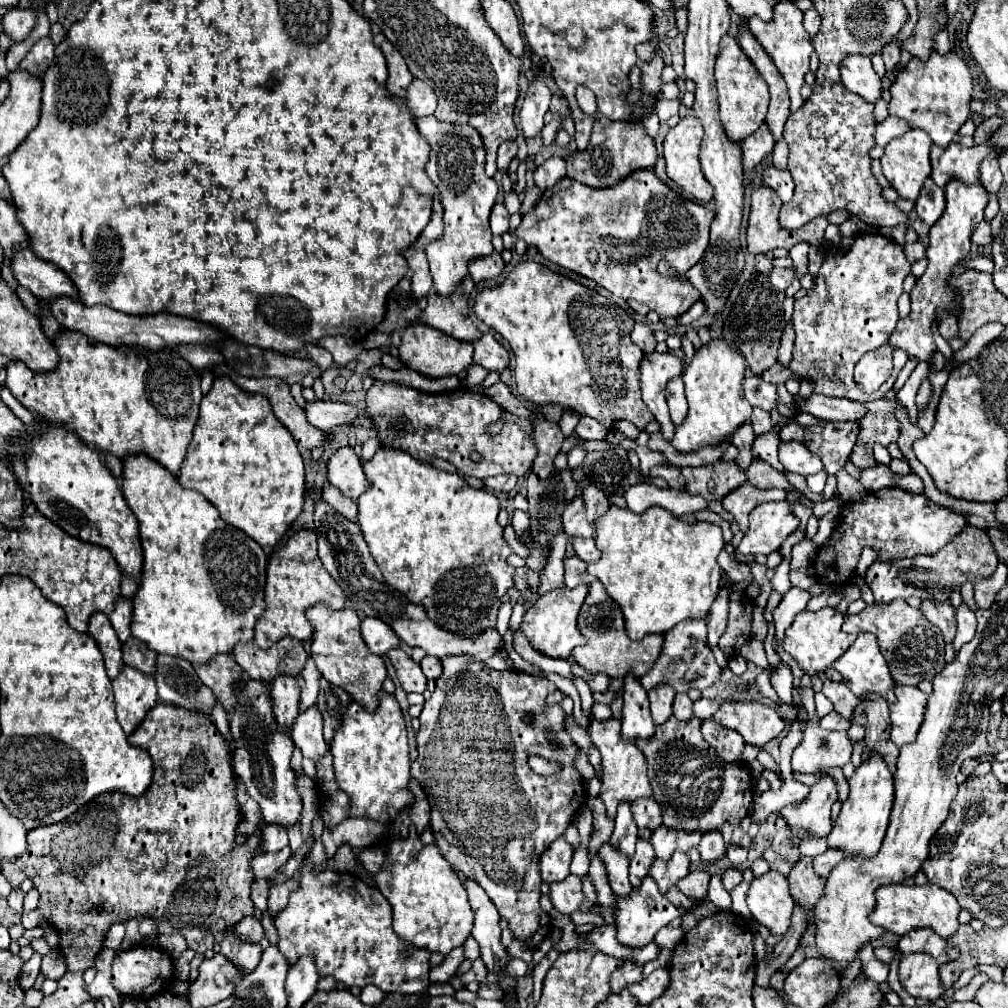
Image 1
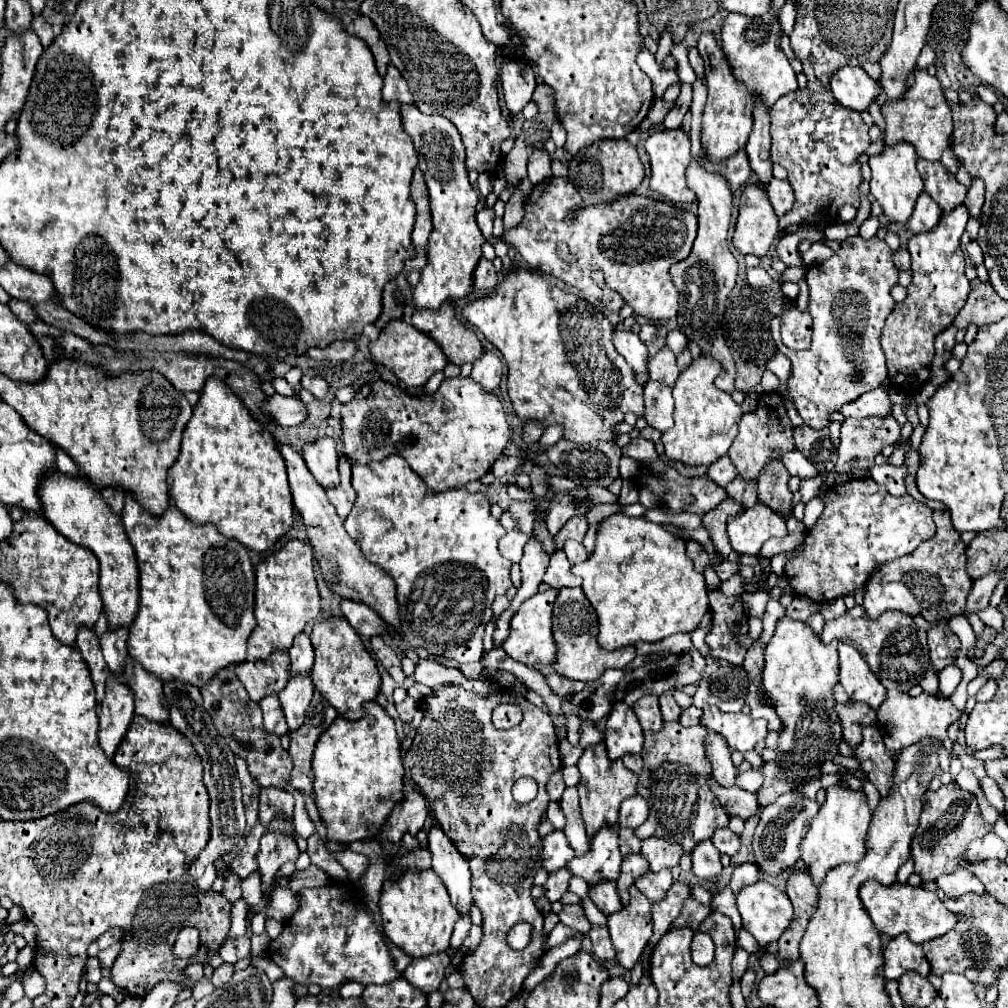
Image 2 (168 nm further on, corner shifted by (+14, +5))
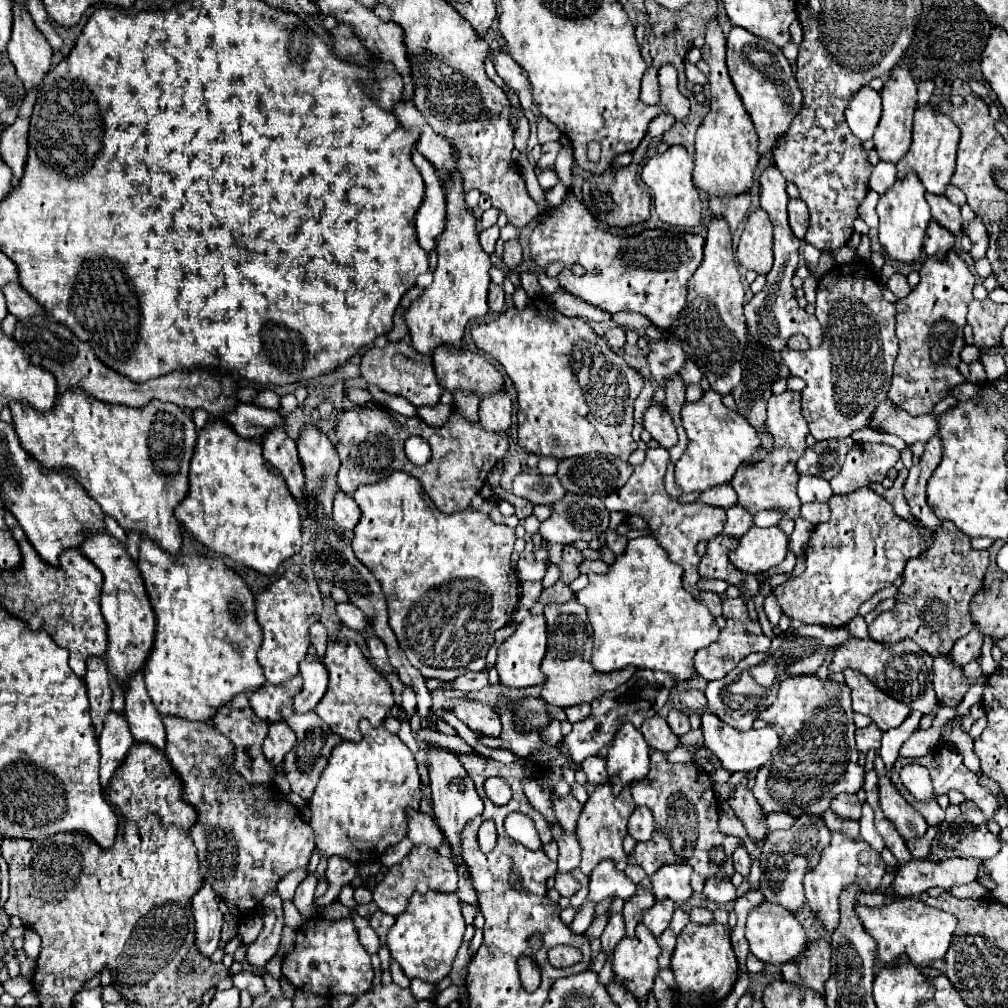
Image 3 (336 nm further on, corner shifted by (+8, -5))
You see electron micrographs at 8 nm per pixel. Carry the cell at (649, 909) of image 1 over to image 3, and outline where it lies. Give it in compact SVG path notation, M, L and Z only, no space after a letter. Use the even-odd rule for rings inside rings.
M639 924L639 932L633 938L623 938L613 954L615 980L625 986L635 998L645 998L659 974L659 944L649 936L647 928Z

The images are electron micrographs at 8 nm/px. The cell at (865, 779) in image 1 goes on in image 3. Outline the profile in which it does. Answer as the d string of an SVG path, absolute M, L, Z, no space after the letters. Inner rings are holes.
M833 832L831 844L823 850L821 862L817 864L817 868L807 872L807 876L805 876L807 904L813 910L813 914L817 914L825 932L833 934L835 928L839 926L839 896L841 896L841 892L851 884L859 886L861 892L875 892L877 886L881 884L883 876L885 876L885 862L865 840L851 840L839 832Z

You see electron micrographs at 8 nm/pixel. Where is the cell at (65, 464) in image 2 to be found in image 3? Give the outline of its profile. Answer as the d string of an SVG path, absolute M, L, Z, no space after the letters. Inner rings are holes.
M105 516L105 525L109 534L111 534L116 539L120 540L120 542L125 543L127 534L126 532L119 526L119 524L111 517Z

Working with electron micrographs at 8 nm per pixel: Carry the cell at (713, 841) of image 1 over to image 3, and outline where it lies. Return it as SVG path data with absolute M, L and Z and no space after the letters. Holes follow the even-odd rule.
M717 874L715 878L709 878L703 894L705 894L705 898L709 898L715 904L729 904L729 902L737 900L735 886L723 874Z

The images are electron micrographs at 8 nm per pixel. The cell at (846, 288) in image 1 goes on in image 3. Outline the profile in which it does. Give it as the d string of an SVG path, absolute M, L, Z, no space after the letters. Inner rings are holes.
M835 264L817 286L817 304L815 304L815 318L823 326L823 342L815 350L783 350L783 360L789 366L793 376L799 376L807 382L803 396L803 416L809 424L811 436L815 440L829 440L829 438L847 438L855 430L867 428L869 420L877 408L887 398L891 376L893 376L893 362L897 358L897 336L895 336L895 304L883 302L881 284L873 274L855 276L855 264Z

